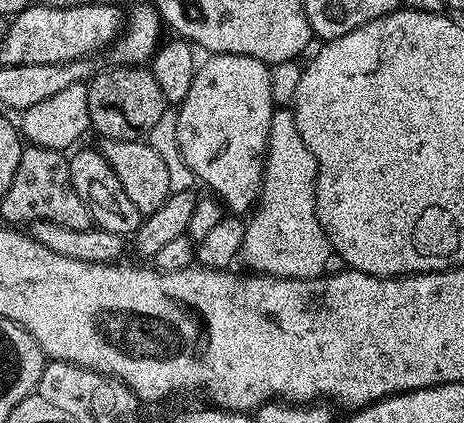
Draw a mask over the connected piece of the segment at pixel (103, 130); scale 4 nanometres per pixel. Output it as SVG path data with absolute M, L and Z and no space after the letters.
M116 65L110 71L101 71L88 80L89 96L89 126L95 132L101 134L102 140L107 139L141 139L153 126L160 121L160 117L167 110L167 104L163 97L163 89L155 81L152 70L141 65Z

